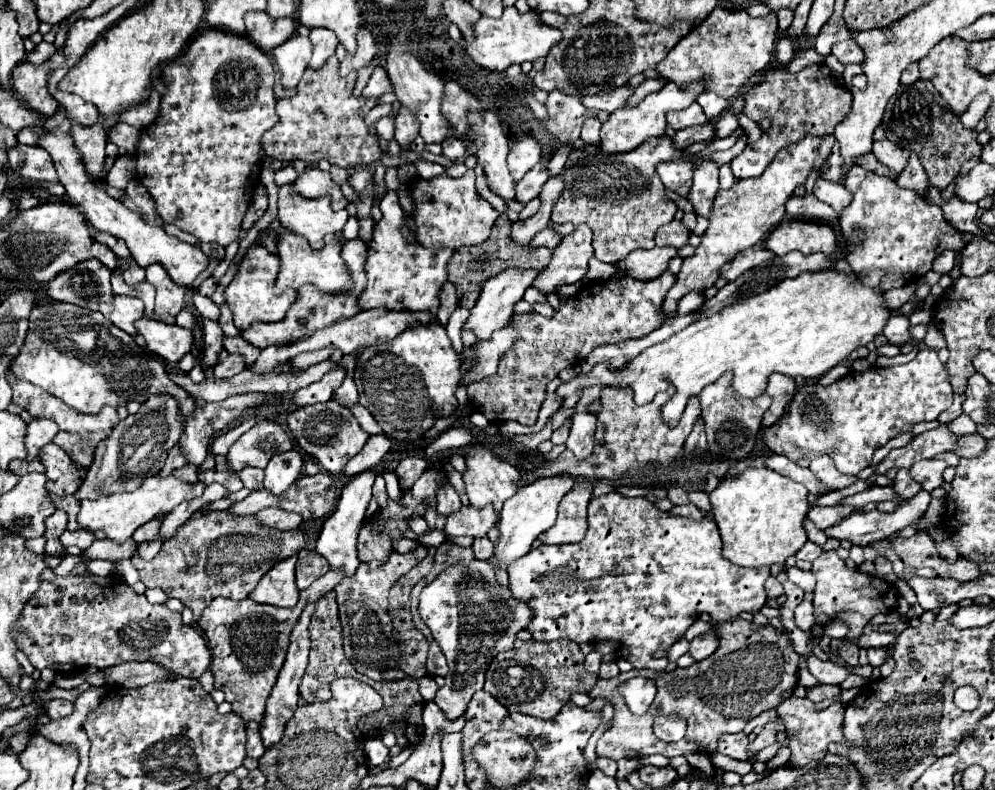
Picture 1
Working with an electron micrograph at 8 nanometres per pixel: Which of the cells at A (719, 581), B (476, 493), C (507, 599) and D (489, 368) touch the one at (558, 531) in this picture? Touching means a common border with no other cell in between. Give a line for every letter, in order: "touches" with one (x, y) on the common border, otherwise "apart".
A: touches (585, 534)
B: apart
C: apart
D: apart

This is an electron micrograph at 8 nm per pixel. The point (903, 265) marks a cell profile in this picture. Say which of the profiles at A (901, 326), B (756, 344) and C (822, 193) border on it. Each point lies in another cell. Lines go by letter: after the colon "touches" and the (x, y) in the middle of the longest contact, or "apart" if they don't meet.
A: apart
B: touches (871, 270)
C: touches (850, 195)

